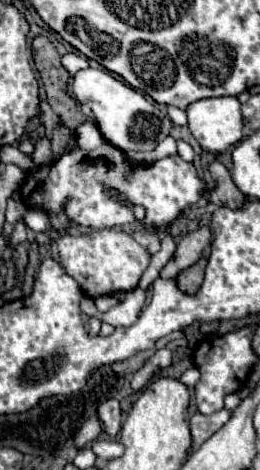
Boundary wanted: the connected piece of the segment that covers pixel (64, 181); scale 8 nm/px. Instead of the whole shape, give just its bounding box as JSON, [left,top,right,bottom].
[20,122,204,230]

